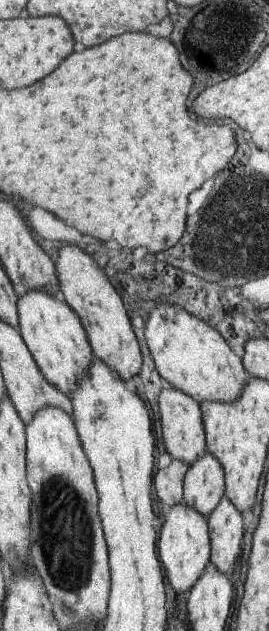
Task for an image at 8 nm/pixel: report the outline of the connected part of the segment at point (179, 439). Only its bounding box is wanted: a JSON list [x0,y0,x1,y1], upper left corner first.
[158,385,207,467]

